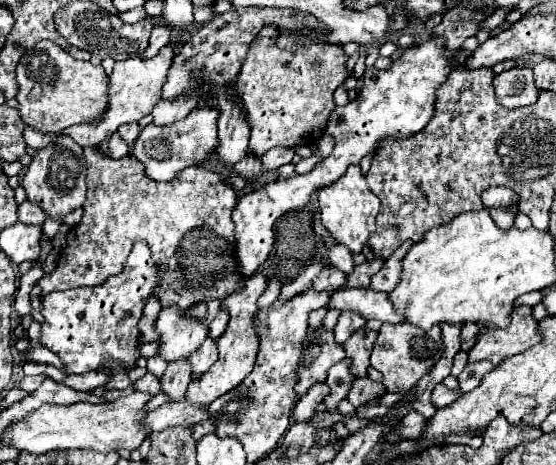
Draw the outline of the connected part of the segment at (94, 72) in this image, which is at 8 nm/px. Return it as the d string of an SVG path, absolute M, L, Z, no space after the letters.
M51 41L25 51L17 65L19 113L25 125L41 133L57 133L79 123L97 123L109 105L109 77L101 65L77 61Z

